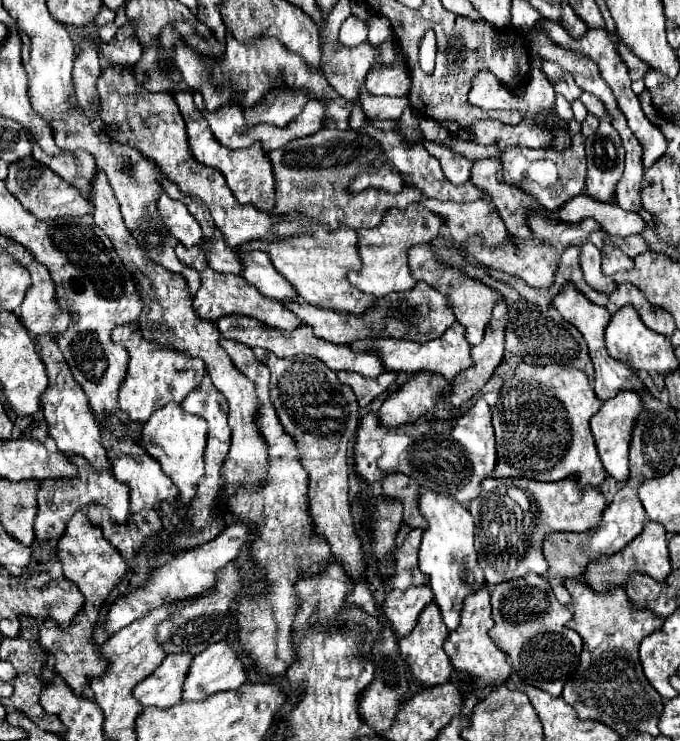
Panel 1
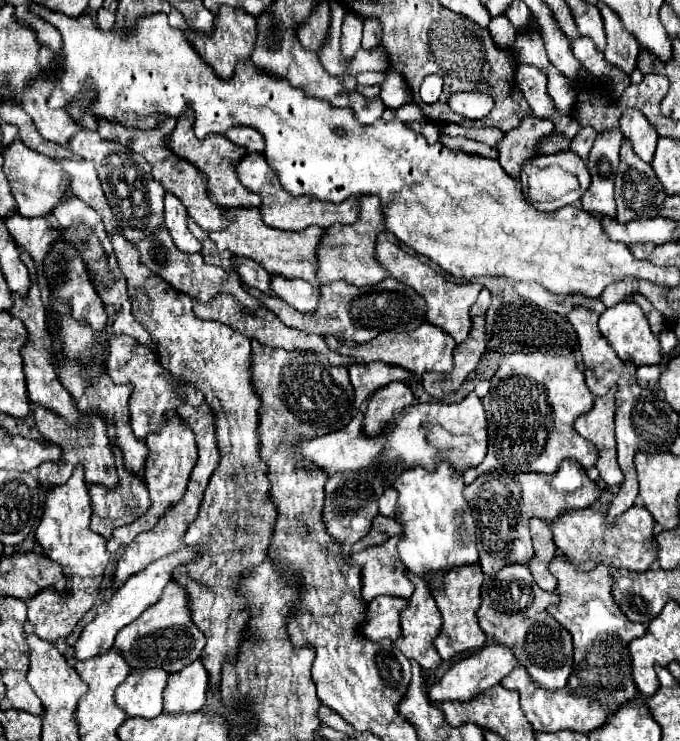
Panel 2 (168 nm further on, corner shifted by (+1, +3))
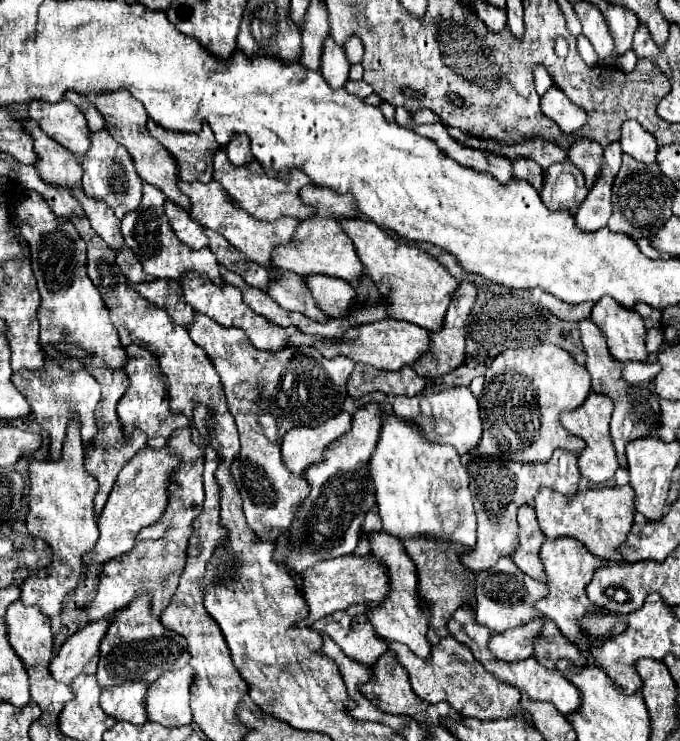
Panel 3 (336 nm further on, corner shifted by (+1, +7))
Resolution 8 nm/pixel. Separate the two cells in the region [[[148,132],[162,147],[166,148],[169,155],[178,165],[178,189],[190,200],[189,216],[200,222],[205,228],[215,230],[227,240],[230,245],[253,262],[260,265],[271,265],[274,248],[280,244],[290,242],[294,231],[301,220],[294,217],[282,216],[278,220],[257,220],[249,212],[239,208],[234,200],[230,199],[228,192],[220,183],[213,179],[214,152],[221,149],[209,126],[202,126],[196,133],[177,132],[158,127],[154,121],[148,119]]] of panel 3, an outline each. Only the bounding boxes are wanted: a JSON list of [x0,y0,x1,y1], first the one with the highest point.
[[147,119,221,183],[177,179,301,265]]

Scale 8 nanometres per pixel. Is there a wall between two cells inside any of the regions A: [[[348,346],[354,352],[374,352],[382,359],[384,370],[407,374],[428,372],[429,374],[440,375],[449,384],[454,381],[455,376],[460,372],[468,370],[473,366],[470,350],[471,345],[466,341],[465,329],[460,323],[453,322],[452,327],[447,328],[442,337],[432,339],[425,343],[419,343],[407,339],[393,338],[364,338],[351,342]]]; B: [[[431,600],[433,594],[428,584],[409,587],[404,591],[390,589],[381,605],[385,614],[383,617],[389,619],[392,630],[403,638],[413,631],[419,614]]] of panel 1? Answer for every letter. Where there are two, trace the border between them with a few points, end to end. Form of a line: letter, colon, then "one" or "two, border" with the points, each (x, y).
A: one
B: one

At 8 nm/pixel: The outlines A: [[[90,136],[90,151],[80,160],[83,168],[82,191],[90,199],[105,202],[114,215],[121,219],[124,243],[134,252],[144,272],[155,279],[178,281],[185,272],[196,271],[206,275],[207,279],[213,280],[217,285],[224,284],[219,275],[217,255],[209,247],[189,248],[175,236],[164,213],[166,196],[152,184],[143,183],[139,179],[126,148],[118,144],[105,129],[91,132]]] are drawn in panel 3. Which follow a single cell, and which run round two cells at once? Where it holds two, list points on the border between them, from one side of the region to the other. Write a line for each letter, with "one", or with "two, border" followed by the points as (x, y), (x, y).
A: two, border (142, 182), (138, 205), (127, 211), (121, 218)

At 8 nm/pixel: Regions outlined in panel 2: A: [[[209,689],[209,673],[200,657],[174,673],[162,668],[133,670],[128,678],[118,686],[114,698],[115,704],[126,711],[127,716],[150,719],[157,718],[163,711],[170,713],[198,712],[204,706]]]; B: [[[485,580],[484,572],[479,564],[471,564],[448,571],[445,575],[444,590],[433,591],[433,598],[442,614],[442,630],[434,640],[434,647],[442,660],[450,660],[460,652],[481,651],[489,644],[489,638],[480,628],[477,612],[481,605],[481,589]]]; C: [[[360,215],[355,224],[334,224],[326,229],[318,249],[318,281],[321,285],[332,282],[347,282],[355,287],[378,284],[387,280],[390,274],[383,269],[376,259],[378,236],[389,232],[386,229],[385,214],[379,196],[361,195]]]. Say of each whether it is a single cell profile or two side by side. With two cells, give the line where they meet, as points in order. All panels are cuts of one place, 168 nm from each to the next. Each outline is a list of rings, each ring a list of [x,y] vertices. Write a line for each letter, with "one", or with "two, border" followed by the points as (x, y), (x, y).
A: two, border (171, 673), (163, 691), (163, 710)
B: one
C: one

